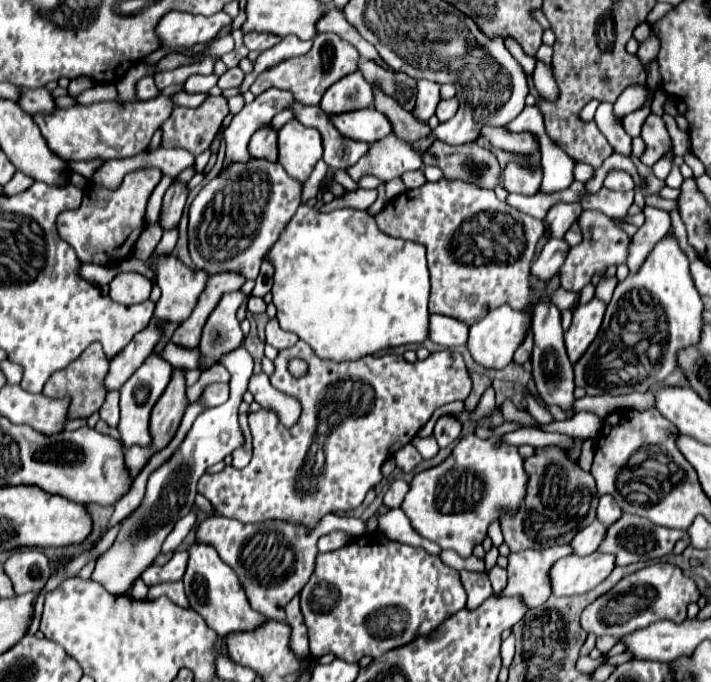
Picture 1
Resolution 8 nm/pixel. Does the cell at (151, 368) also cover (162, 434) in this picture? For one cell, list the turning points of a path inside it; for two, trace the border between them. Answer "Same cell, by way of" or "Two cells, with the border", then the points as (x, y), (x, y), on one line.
Two cells, with the border (151, 448), (153, 435), (152, 431), (150, 431), (150, 419), (153, 406), (164, 394), (174, 369)

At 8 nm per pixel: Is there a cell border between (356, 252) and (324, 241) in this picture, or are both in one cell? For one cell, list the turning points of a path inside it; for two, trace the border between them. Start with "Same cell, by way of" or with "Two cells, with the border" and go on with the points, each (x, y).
Same cell, by way of (338, 252)

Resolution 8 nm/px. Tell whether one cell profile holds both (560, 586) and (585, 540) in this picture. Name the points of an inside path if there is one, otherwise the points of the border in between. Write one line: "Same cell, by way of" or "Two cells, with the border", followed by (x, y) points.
Two cells, with the border (572, 553), (576, 554), (576, 557), (585, 557), (597, 551)

